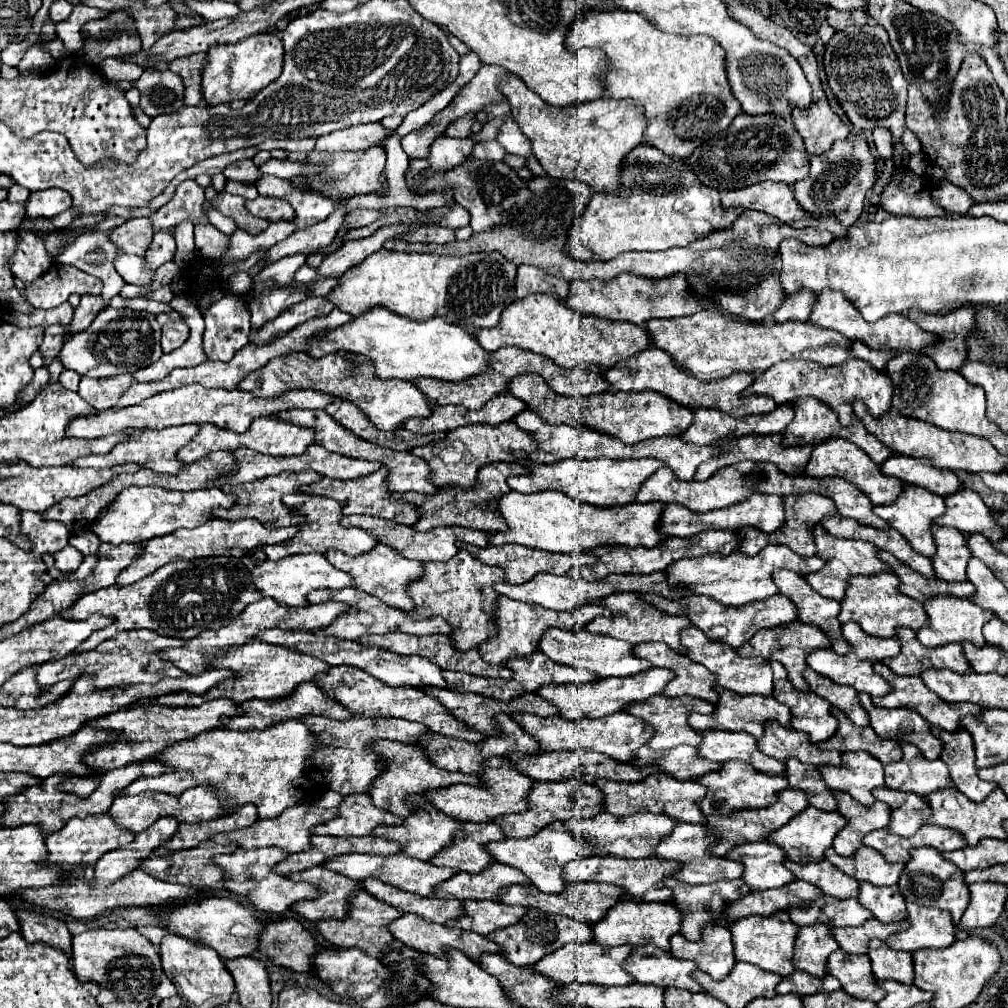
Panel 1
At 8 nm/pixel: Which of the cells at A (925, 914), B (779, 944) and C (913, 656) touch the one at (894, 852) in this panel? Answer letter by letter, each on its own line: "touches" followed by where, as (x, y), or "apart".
A: apart
B: apart
C: apart

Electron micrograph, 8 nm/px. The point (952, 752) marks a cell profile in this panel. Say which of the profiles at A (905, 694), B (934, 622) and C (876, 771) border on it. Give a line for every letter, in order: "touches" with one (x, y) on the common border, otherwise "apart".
A: touches (943, 729)
B: apart
C: apart

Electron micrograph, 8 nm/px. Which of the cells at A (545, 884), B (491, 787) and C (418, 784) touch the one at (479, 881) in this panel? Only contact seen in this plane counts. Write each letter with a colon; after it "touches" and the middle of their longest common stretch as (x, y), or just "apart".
A: touches (516, 869)
B: apart
C: apart

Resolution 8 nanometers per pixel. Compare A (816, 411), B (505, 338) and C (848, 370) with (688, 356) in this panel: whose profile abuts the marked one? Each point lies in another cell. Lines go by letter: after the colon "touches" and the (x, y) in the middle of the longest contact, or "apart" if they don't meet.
A: apart
B: touches (648, 335)
C: touches (804, 359)

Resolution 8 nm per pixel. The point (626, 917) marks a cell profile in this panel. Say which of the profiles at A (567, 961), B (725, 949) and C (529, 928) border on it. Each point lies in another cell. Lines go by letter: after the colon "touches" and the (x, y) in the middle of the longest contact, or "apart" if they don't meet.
A: touches (611, 946)
B: touches (669, 940)
C: touches (591, 932)

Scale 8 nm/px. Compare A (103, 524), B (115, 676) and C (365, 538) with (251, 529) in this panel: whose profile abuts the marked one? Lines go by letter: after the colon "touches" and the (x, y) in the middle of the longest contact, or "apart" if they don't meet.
A: touches (176, 530)
B: apart
C: touches (277, 543)

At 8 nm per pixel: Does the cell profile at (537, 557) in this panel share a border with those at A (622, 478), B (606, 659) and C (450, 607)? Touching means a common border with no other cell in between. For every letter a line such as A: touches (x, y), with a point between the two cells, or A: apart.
A: apart
B: apart
C: touches (485, 563)

